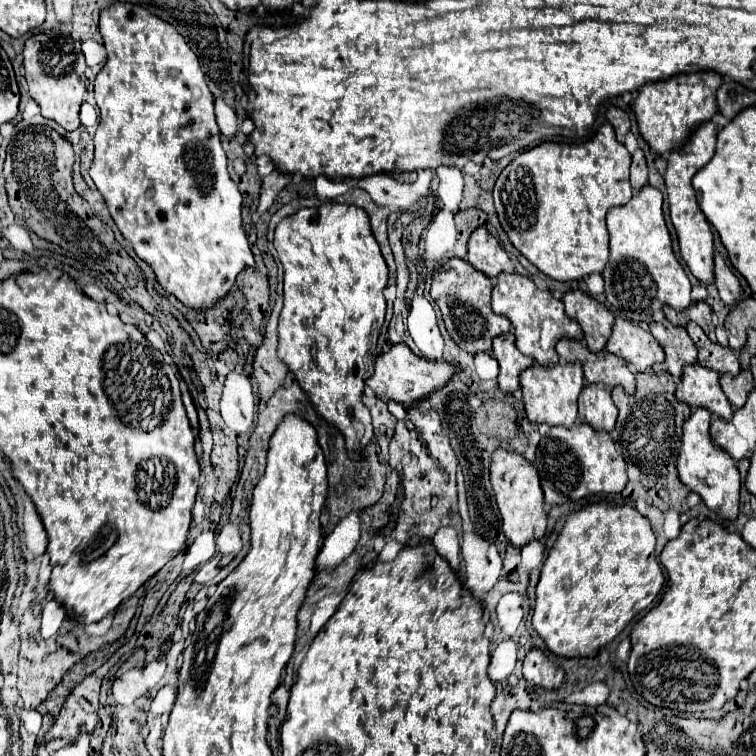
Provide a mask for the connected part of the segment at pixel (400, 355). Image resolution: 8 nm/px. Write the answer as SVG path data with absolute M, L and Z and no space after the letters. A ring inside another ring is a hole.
M393 344L387 354L381 354L375 362L375 372L369 378L369 388L379 396L387 400L395 400L401 404L411 404L417 400L423 400L431 396L433 392L441 390L457 372L457 366L447 360L425 360L415 356L405 344Z

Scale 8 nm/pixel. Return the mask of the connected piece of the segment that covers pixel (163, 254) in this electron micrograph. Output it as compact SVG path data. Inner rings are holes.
M115 2L101 12L99 32L107 48L107 62L95 78L95 102L101 112L101 122L93 136L95 154L89 174L113 222L135 254L149 264L159 286L187 308L207 312L229 294L237 274L245 268L255 268L253 252L241 226L241 192L227 172L227 158L213 114L213 96L199 60L183 36L143 6ZM191 144L205 144L209 148L211 174L197 174L187 168Z

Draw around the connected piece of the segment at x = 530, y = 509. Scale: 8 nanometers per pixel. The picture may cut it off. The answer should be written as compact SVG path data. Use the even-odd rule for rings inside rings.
M495 450L491 454L491 488L503 518L503 532L517 548L531 540L539 540L547 528L547 514L543 510L543 490L539 486L539 474L533 462L525 460L517 452Z

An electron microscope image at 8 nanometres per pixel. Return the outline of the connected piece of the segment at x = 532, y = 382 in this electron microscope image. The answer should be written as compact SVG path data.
M567 362L557 366L529 366L521 372L521 390L527 418L537 424L567 426L571 428L577 420L577 396L583 390L583 368L579 362Z

